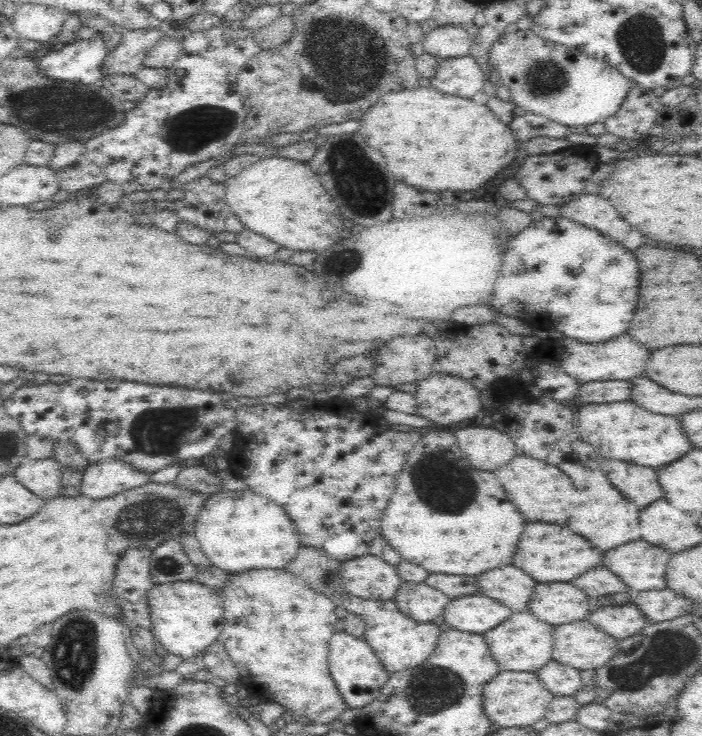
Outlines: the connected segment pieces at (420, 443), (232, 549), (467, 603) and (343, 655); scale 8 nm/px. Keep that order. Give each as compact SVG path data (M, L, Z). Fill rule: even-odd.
M430 429L421 432L396 477L396 489L382 514L380 536L408 562L420 564L434 574L478 576L496 566L512 564L518 538L524 528L524 518L508 500L498 480L484 470L474 470L464 460L452 429Z
M250 490L221 491L208 496L196 528L196 540L208 560L224 572L244 572L252 568L284 568L301 548L288 514L264 495ZM228 496L236 496L228 498Z
M473 594L450 599L442 616L454 630L482 635L505 622L510 614L512 612L504 604Z
M341 628L336 630L330 639L328 662L330 677L334 680L334 687L340 693L346 708L364 708L380 694L380 688L388 680L389 673L384 670L382 663L372 652L370 645L363 638L349 635Z

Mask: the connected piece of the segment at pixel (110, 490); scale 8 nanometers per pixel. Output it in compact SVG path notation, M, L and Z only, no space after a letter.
M106 459L96 464L87 464L81 481L81 495L91 500L114 497L120 492L143 486L150 475L128 467L128 463Z

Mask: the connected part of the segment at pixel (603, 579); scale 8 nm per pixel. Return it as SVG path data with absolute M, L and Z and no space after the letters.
M596 566L580 574L576 580L572 580L572 584L576 584L576 588L580 588L584 594L592 596L592 600L596 600L599 596L606 596L606 594L631 592L630 588L622 584L618 576L608 572L608 568L604 566Z

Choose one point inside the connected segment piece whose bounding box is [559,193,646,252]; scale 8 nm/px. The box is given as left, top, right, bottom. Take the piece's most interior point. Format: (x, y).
(592, 211)

